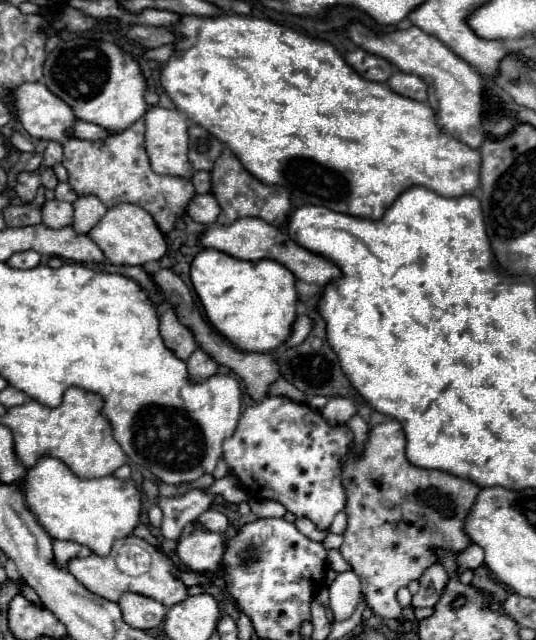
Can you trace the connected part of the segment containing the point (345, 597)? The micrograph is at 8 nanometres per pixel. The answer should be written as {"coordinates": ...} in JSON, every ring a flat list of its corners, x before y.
{"coordinates":[[341,572,337,574,337,578,331,582,329,590,329,604,331,604,331,612,335,616,337,622,347,620,359,600,361,600,361,584,359,584,359,576,355,572]]}

